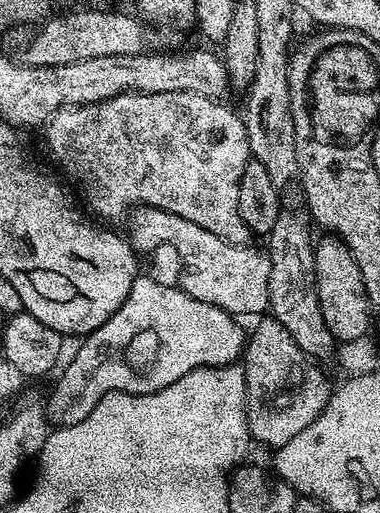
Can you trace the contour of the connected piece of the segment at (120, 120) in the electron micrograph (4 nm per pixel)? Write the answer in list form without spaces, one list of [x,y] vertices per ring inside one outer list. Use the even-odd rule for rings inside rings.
[[[132,92],[91,105],[68,105],[46,122],[46,149],[66,168],[68,176],[78,180],[87,203],[102,217],[125,218],[131,207],[143,205],[188,219],[188,223],[196,223],[196,227],[204,227],[233,245],[244,245],[252,234],[240,219],[238,200],[240,175],[251,160],[250,148],[241,116],[222,103],[199,93]]]

